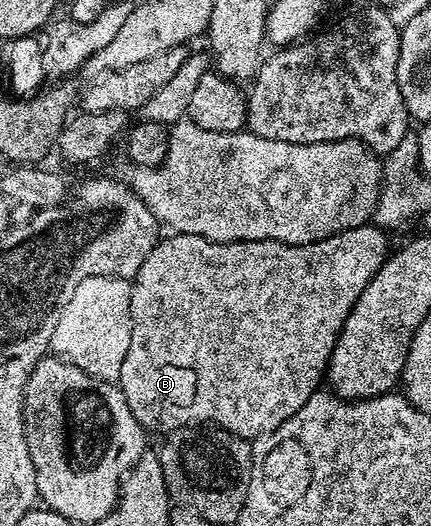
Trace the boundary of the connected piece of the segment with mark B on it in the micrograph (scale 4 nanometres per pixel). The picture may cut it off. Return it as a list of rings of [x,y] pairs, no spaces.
[[[366,223],[354,229],[333,234],[321,241],[307,245],[286,245],[279,241],[208,241],[199,235],[173,233],[165,235],[153,246],[151,255],[143,259],[143,267],[139,267],[137,276],[131,281],[131,347],[127,347],[127,355],[123,359],[119,388],[127,407],[134,419],[146,431],[168,435],[174,429],[186,427],[216,427],[236,437],[252,439],[262,437],[265,433],[275,431],[313,393],[318,392],[323,374],[329,368],[329,356],[341,334],[343,323],[363,287],[381,269],[386,257],[390,256],[390,234],[376,223]]]

